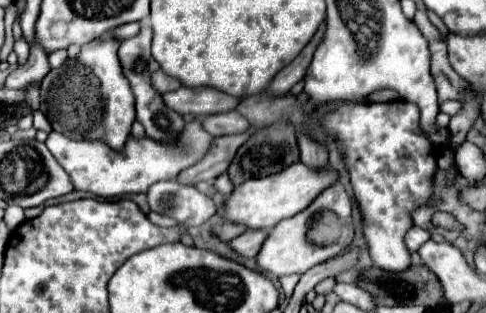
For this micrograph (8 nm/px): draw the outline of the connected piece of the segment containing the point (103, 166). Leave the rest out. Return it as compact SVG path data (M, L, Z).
M192 121L186 125L182 135L176 143L156 143L148 137L134 139L126 143L122 151L112 151L106 143L100 141L74 141L56 131L52 131L46 139L46 147L54 155L54 159L62 165L62 169L70 175L72 185L76 191L90 191L98 197L118 197L118 195L132 195L132 193L146 193L146 189L158 181L174 179L180 171L192 167L196 161L202 159L210 145L210 135L202 129L200 121Z

